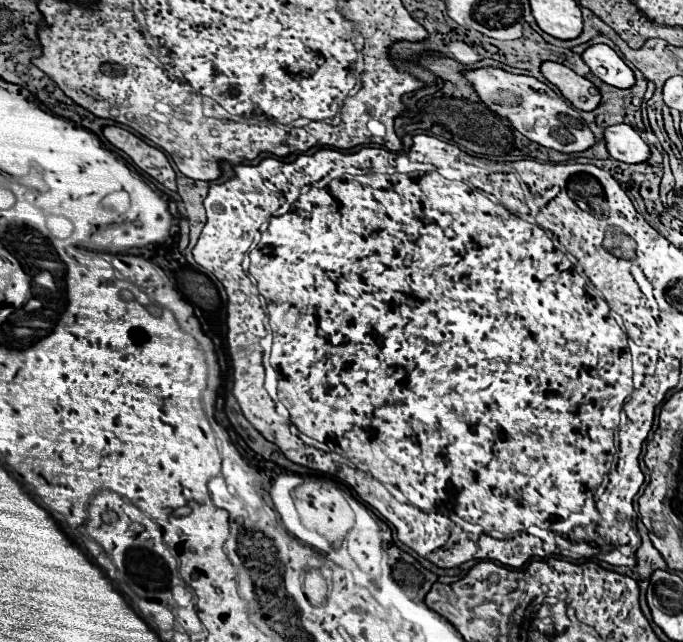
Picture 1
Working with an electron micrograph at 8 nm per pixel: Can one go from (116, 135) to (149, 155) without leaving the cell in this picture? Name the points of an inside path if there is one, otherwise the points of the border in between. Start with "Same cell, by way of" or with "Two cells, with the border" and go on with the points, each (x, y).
Same cell, by way of (132, 149)

